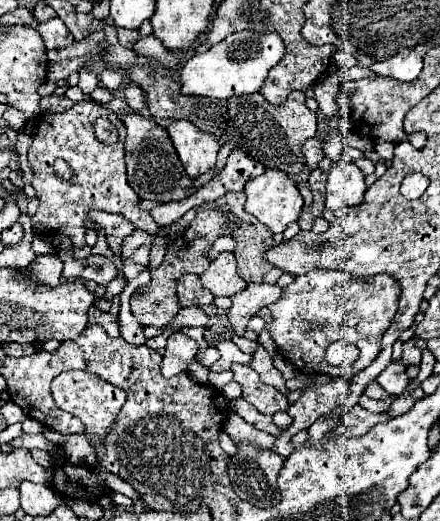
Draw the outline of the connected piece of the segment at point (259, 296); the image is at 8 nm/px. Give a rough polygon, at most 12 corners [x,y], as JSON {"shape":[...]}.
{"shape":[[248,284],[226,312],[234,334],[244,336],[250,316],[278,300],[276,284]]}

